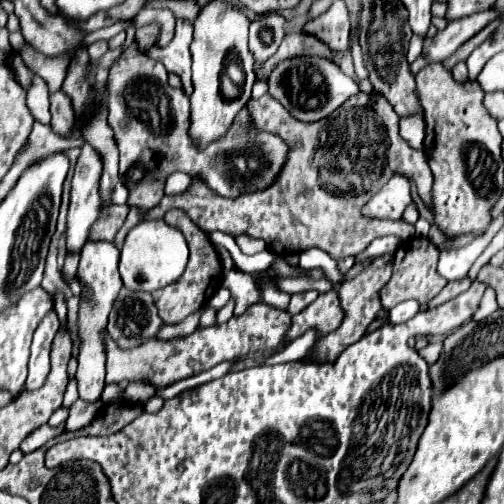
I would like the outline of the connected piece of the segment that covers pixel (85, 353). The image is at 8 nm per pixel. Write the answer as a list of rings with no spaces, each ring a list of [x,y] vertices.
[[[88,241],[80,253],[80,265],[78,265],[78,277],[84,281],[88,297],[80,299],[80,311],[78,311],[78,337],[80,337],[80,349],[78,349],[78,393],[86,401],[98,401],[100,393],[104,389],[104,371],[106,371],[106,325],[110,309],[124,287],[122,277],[118,273],[118,259],[120,251],[114,245],[114,241]]]

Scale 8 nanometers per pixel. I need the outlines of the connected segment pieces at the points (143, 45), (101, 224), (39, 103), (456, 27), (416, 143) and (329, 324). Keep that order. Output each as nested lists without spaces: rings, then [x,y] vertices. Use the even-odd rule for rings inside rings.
[[[148,25],[136,31],[136,41],[140,43],[140,51],[146,51],[148,47],[152,47],[156,43],[158,37],[158,27],[156,25]]]
[[[126,205],[108,207],[108,211],[100,213],[100,217],[96,221],[96,227],[92,227],[90,239],[114,239],[114,235],[122,227],[122,223],[126,221],[126,215],[128,215]]]
[[[34,75],[32,87],[28,89],[28,99],[26,99],[26,103],[28,103],[30,111],[32,111],[32,117],[36,117],[36,119],[38,119],[40,123],[44,123],[44,125],[50,125],[48,97],[50,97],[50,93],[48,93],[46,81],[44,81],[42,77]]]
[[[488,9],[464,19],[456,19],[456,21],[448,21],[446,29],[438,31],[434,37],[426,37],[424,39],[424,49],[418,55],[418,59],[410,65],[412,75],[416,75],[422,67],[432,65],[432,63],[442,63],[444,59],[448,59],[468,37],[476,35],[480,29],[484,29],[486,23],[490,23],[492,19],[496,19],[498,13]]]
[[[412,113],[412,117],[402,117],[400,119],[400,135],[414,147],[422,149],[424,141],[424,119],[418,113]]]
[[[330,289],[326,293],[320,293],[316,301],[312,301],[304,311],[292,317],[292,327],[288,331],[288,339],[296,339],[302,335],[308,327],[318,329],[318,337],[334,331],[342,323],[342,309],[340,309],[340,297],[336,289]]]

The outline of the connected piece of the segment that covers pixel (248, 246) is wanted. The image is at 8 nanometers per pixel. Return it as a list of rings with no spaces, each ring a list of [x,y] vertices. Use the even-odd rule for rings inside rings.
[[[236,235],[234,239],[244,255],[254,255],[254,253],[260,253],[266,249],[266,243],[262,239],[254,239],[250,235]]]

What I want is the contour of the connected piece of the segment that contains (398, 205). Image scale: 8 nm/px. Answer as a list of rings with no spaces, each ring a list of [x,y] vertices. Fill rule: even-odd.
[[[394,175],[386,187],[382,187],[376,197],[368,201],[368,207],[364,207],[364,215],[378,217],[378,219],[400,219],[404,209],[412,203],[410,197],[410,181],[406,177]]]

